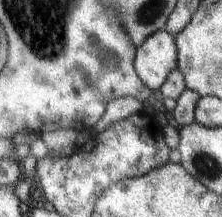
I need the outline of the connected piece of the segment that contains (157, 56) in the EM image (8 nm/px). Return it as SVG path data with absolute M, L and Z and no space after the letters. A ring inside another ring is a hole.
M164 29L148 37L137 48L135 67L147 87L161 90L170 73L179 68L175 34Z

